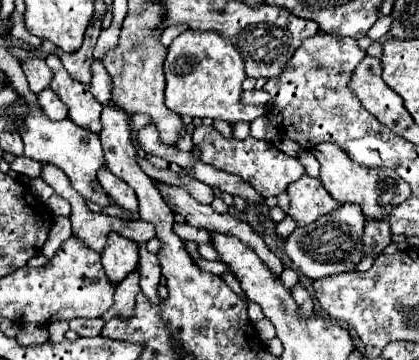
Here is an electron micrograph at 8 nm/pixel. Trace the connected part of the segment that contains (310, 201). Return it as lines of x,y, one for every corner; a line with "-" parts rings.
301,176
287,186
287,194
291,202
287,214
297,222
297,226
307,226
319,216
339,208
339,202
329,196
319,178

